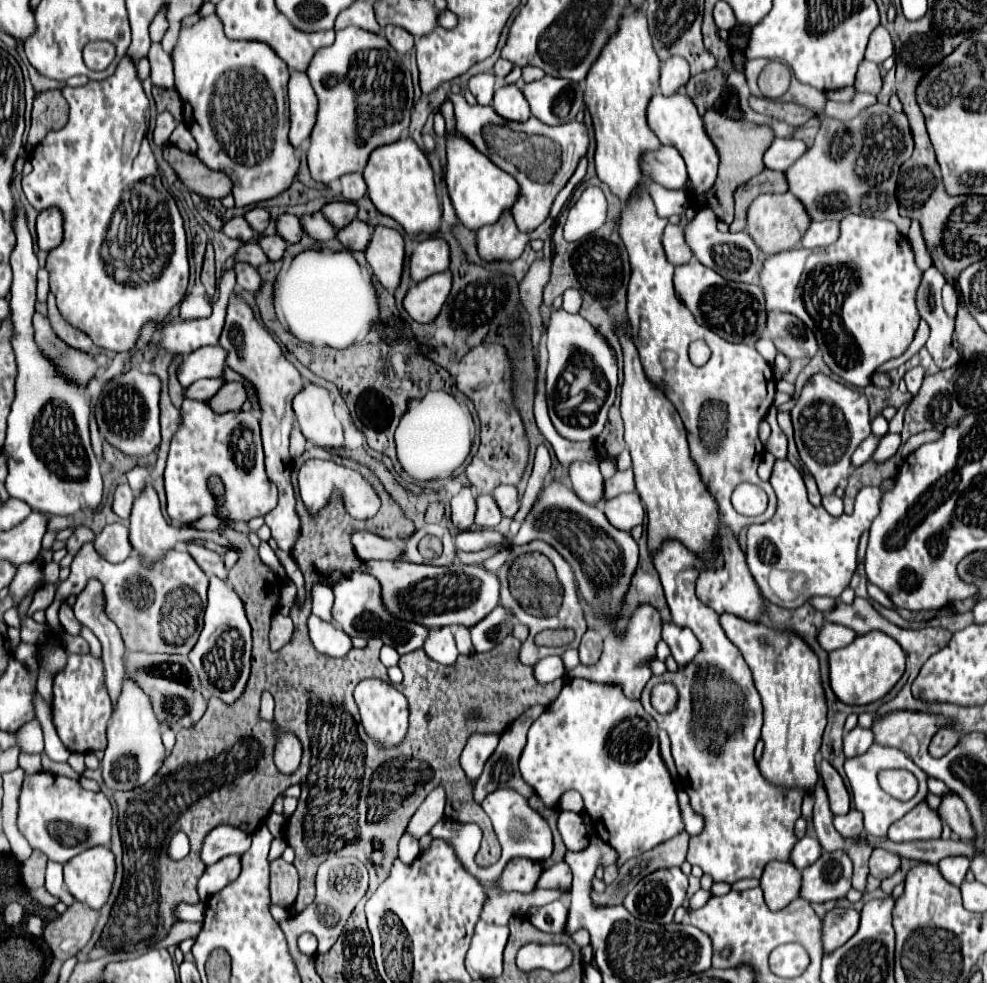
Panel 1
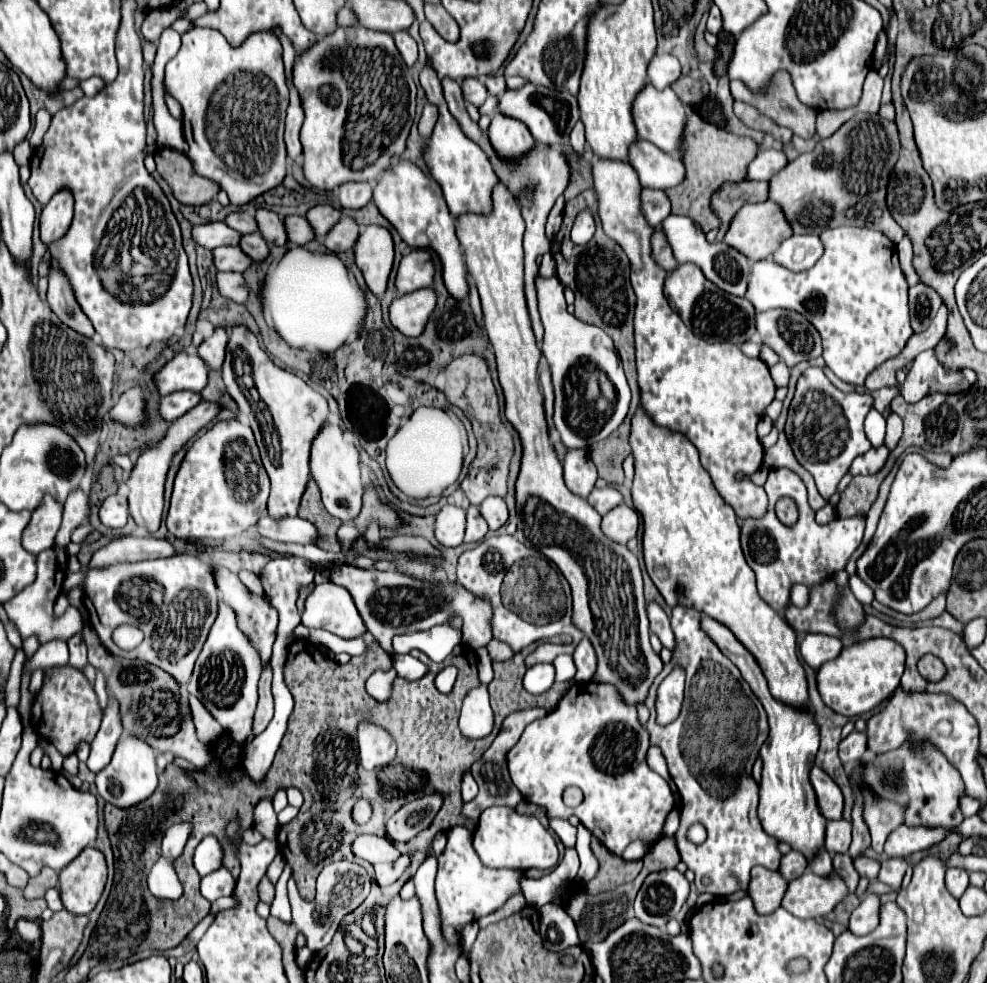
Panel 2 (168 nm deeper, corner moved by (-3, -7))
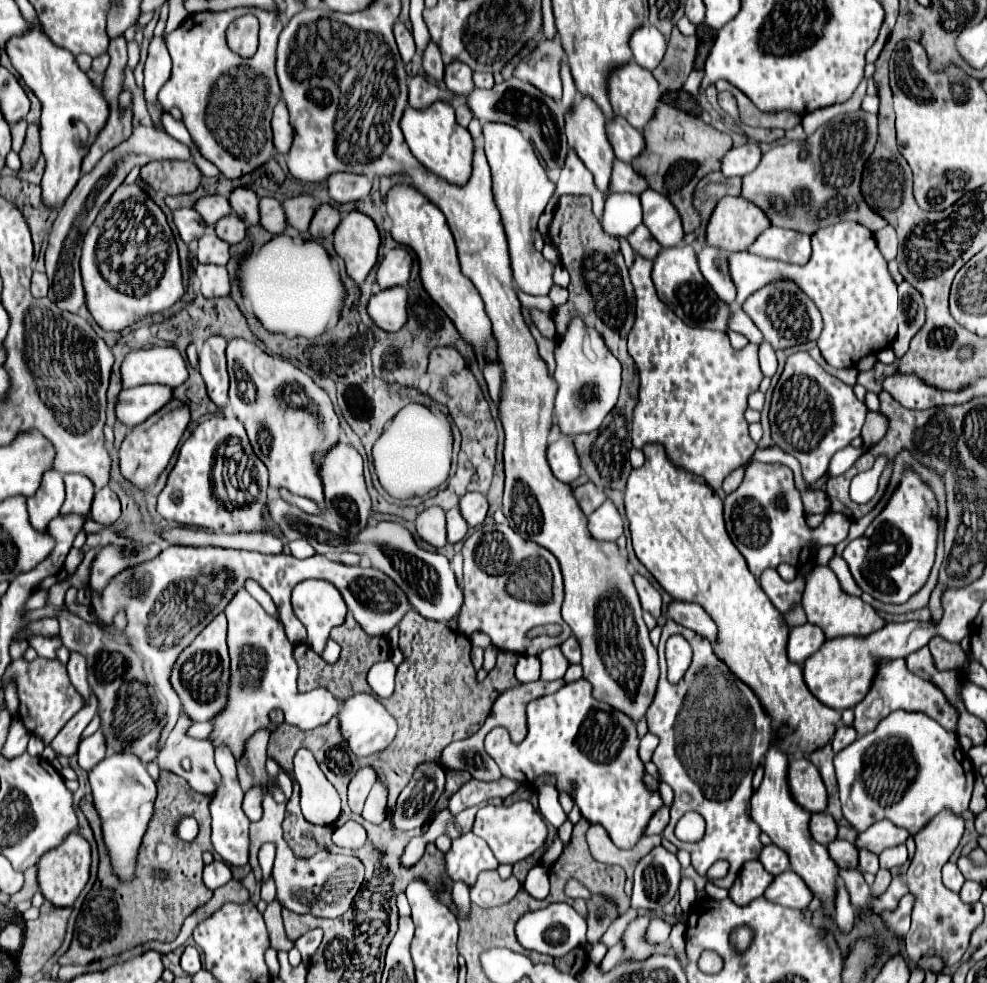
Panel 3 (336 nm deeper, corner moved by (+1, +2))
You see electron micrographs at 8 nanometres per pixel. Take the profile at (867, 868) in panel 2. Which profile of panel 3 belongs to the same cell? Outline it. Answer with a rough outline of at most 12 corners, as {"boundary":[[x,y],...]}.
{"boundary":[[834,840],[828,852],[840,868],[858,868],[858,848]]}

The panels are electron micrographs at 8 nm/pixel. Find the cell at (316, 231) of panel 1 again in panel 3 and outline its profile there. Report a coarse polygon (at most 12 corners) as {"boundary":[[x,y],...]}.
{"boundary":[[260,198],[260,224],[278,236],[288,228],[282,202]]}

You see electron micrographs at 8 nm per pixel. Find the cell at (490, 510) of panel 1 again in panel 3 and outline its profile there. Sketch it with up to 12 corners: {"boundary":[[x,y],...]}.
{"boundary":[[458,508],[446,512],[448,542],[464,540],[470,526]]}

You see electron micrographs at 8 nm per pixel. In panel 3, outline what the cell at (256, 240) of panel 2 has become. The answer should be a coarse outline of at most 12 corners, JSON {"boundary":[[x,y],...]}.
{"boundary":[[234,212],[216,222],[216,234],[228,244],[246,238],[246,224]]}

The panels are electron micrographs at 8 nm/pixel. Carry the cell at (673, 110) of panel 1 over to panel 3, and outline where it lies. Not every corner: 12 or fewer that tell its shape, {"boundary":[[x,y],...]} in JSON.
{"boundary":[[628,62],[610,74],[614,114],[644,130],[662,98],[652,72]]}

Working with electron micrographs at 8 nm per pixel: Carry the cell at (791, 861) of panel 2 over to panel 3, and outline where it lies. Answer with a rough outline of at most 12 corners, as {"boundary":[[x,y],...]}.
{"boundary":[[770,844],[762,848],[760,862],[774,876],[790,868],[788,854]]}

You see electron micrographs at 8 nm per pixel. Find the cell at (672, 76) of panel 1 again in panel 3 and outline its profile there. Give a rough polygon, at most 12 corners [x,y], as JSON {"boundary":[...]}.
{"boundary":[[654,26],[630,38],[634,62],[654,70],[666,52],[666,40]]}

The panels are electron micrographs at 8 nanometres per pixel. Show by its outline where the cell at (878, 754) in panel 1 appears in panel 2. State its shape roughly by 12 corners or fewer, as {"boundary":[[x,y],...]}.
{"boundary":[[866,795],[866,825],[880,855],[886,837],[902,825],[898,803]]}

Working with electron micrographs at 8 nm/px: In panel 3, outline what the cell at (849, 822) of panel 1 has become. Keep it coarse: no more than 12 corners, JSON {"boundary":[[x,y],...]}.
{"boundary":[[826,812],[812,814],[810,832],[822,846],[838,836],[838,824]]}

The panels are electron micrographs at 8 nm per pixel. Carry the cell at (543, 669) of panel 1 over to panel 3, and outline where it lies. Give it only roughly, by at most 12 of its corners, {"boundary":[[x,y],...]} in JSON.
{"boundary":[[520,656],[516,678],[536,682],[540,678],[538,656]]}

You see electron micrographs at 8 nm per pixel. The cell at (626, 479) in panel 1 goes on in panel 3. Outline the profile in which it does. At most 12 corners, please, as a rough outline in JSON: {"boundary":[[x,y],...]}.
{"boundary":[[592,482],[574,488],[574,496],[586,516],[606,500]]}

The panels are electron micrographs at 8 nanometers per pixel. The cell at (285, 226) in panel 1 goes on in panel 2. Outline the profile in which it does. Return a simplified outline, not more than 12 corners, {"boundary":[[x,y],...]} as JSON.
{"boundary":[[256,211],[258,233],[270,245],[286,245],[282,219]]}

